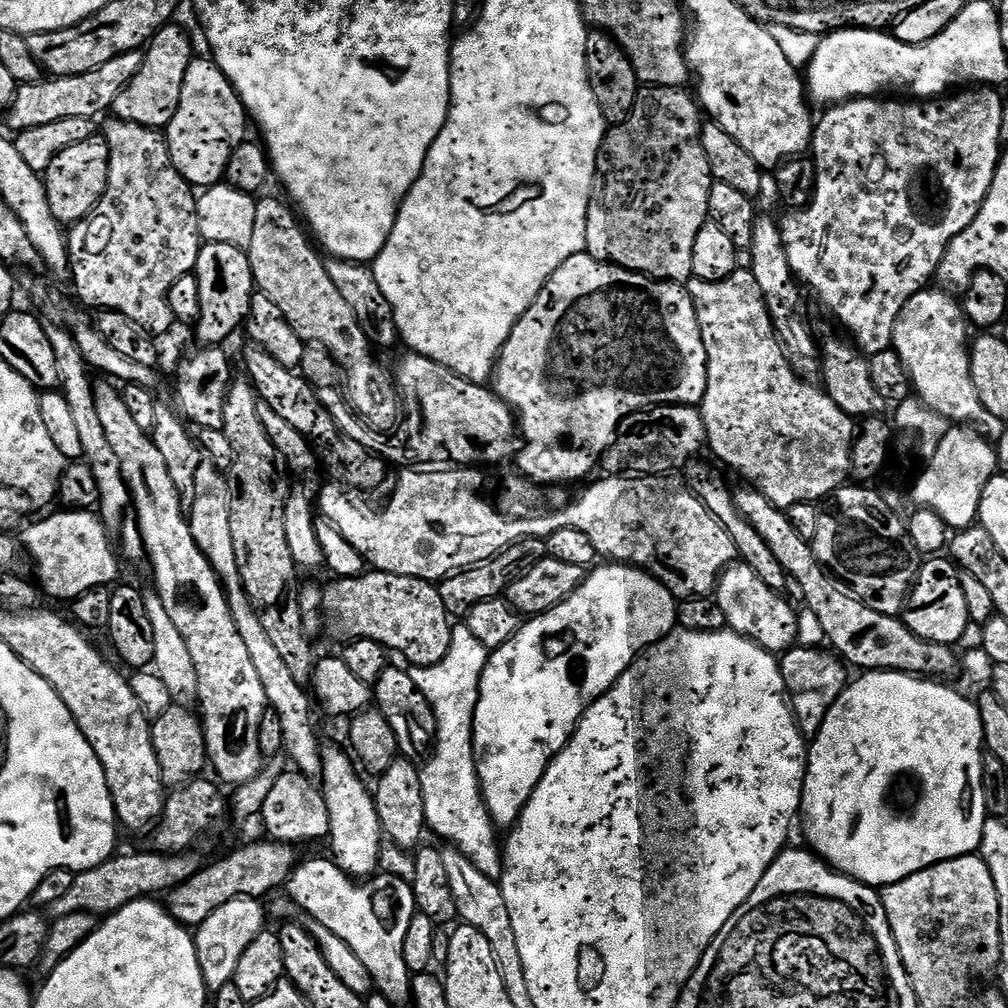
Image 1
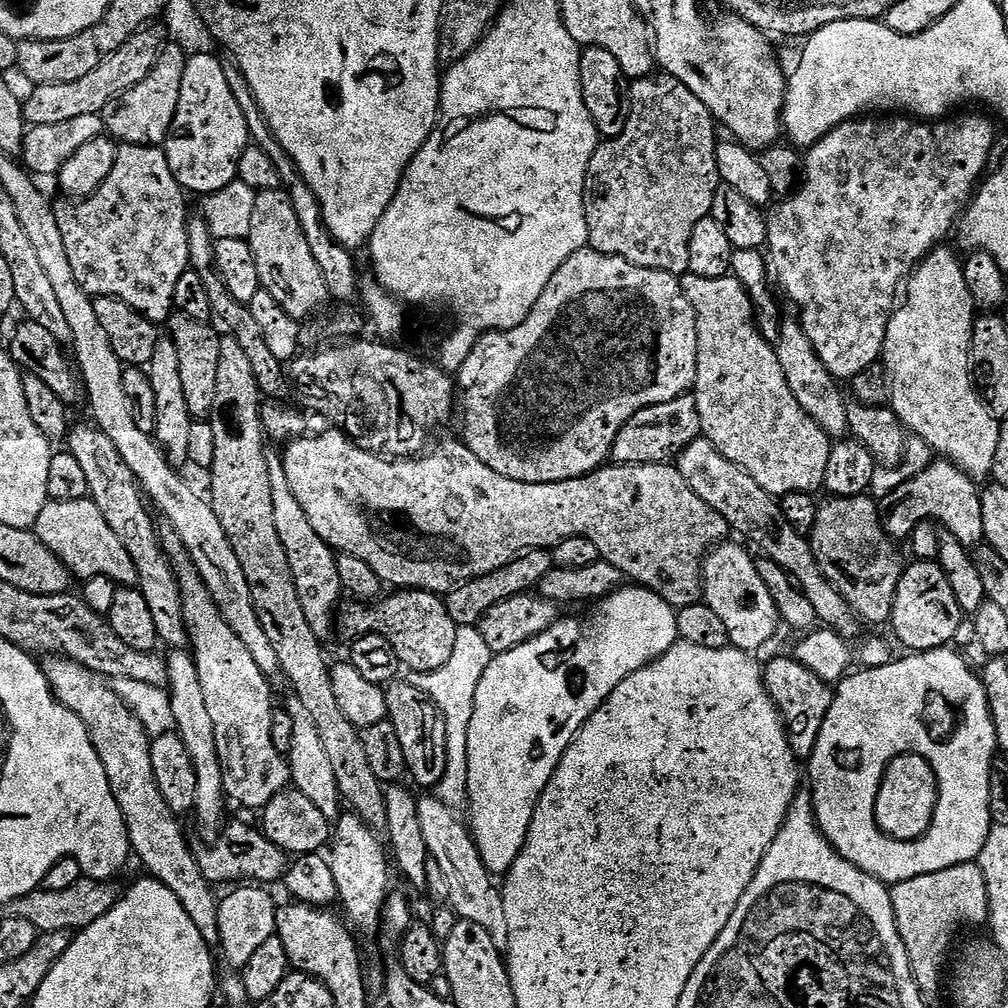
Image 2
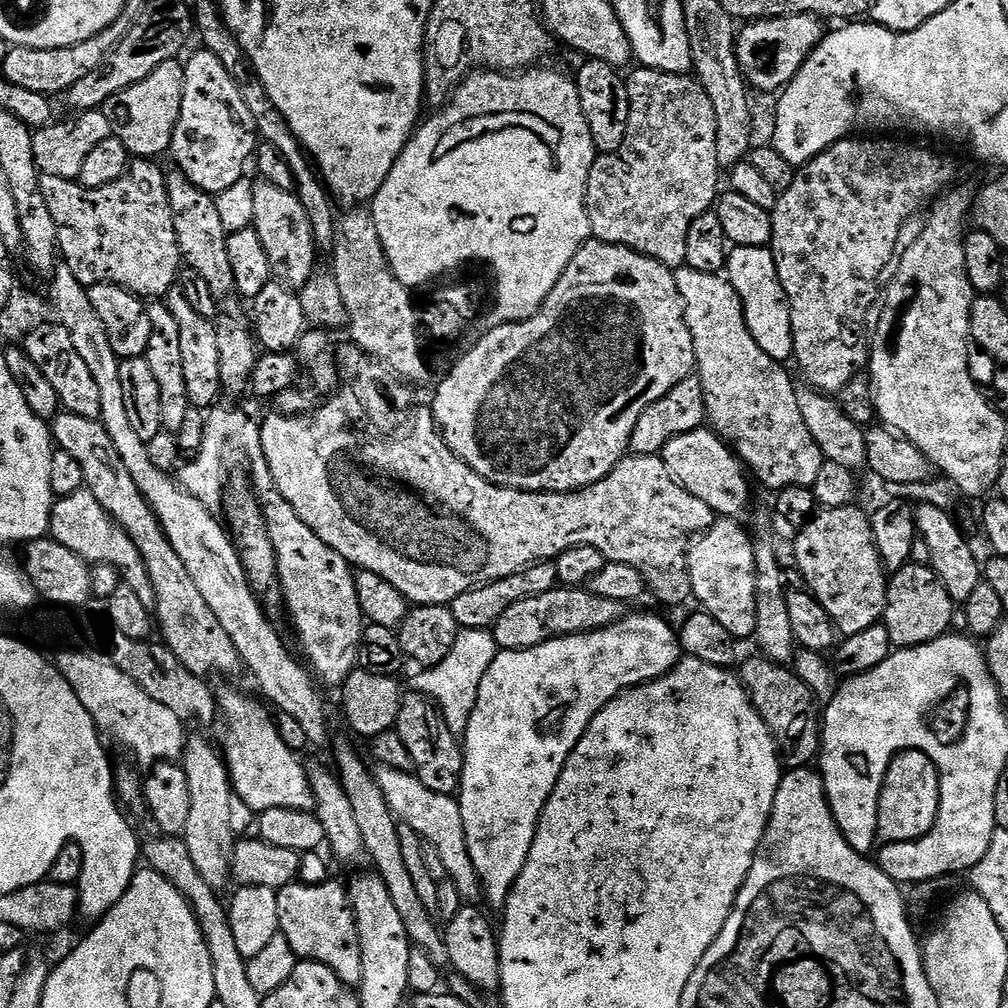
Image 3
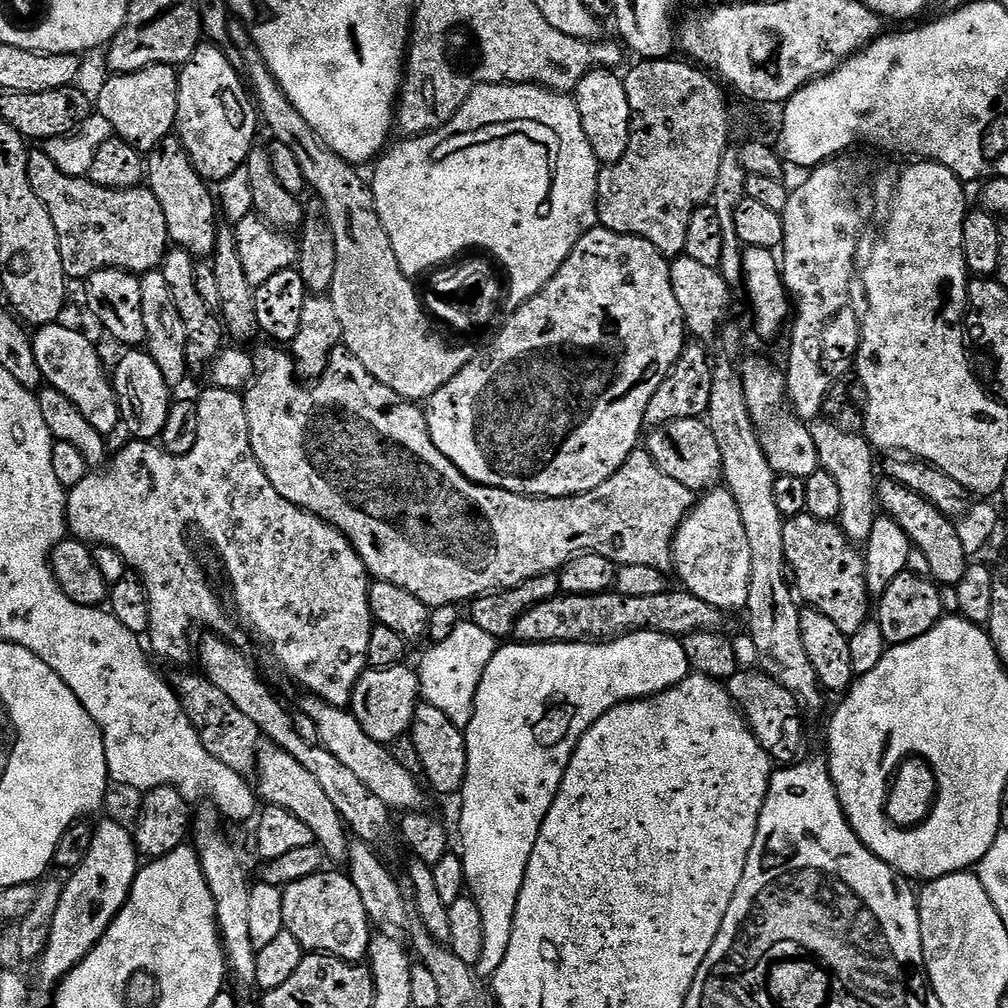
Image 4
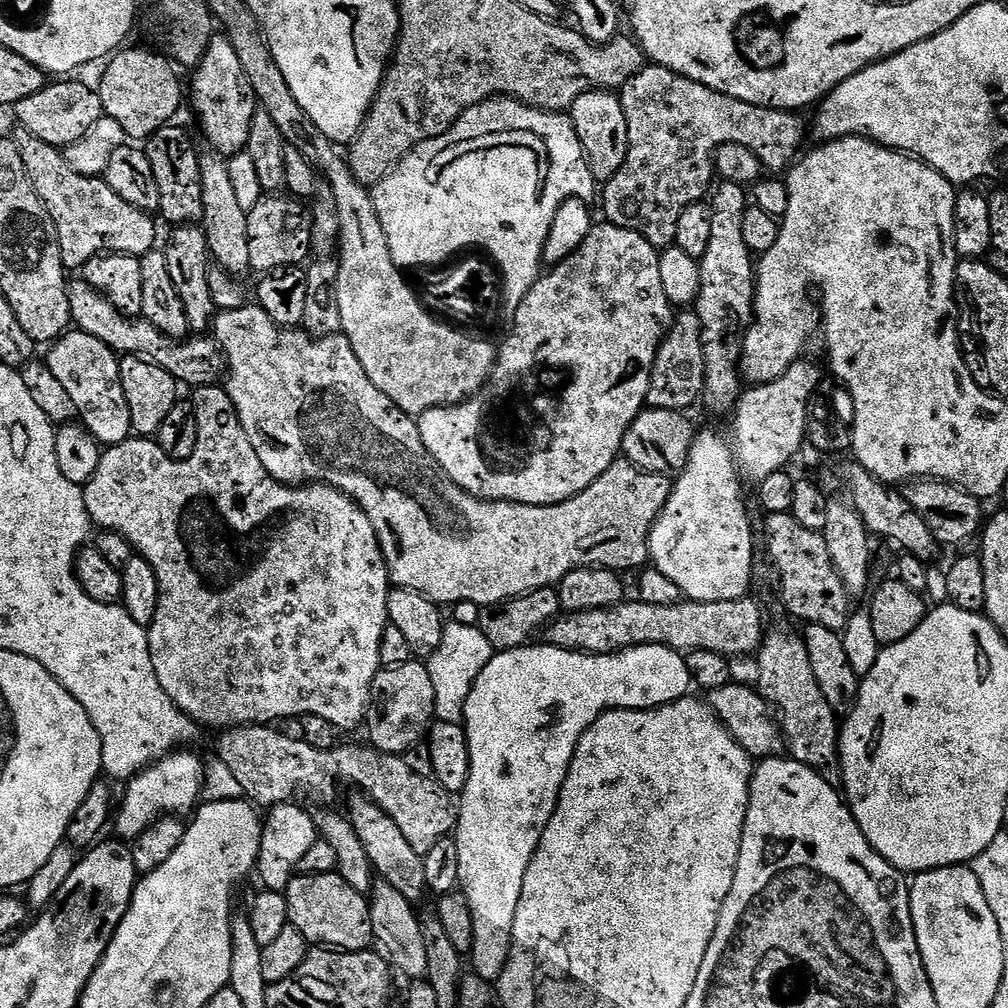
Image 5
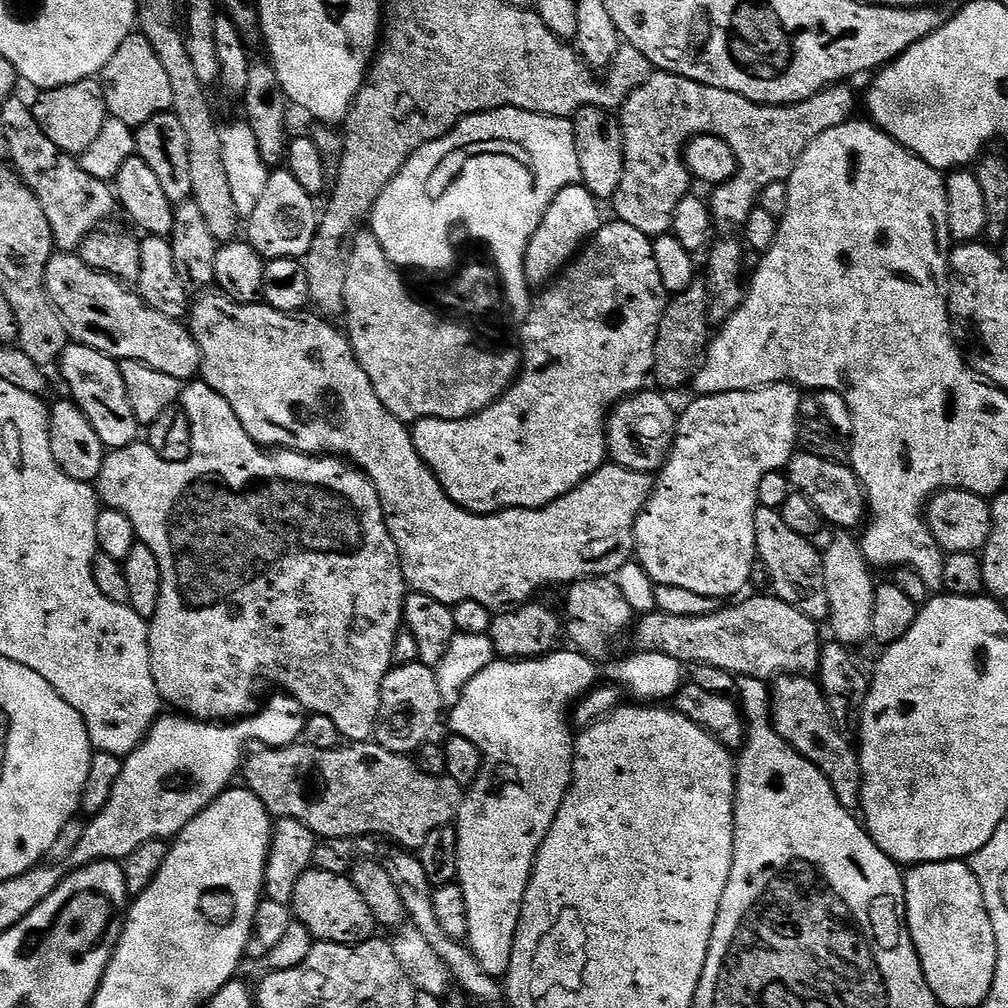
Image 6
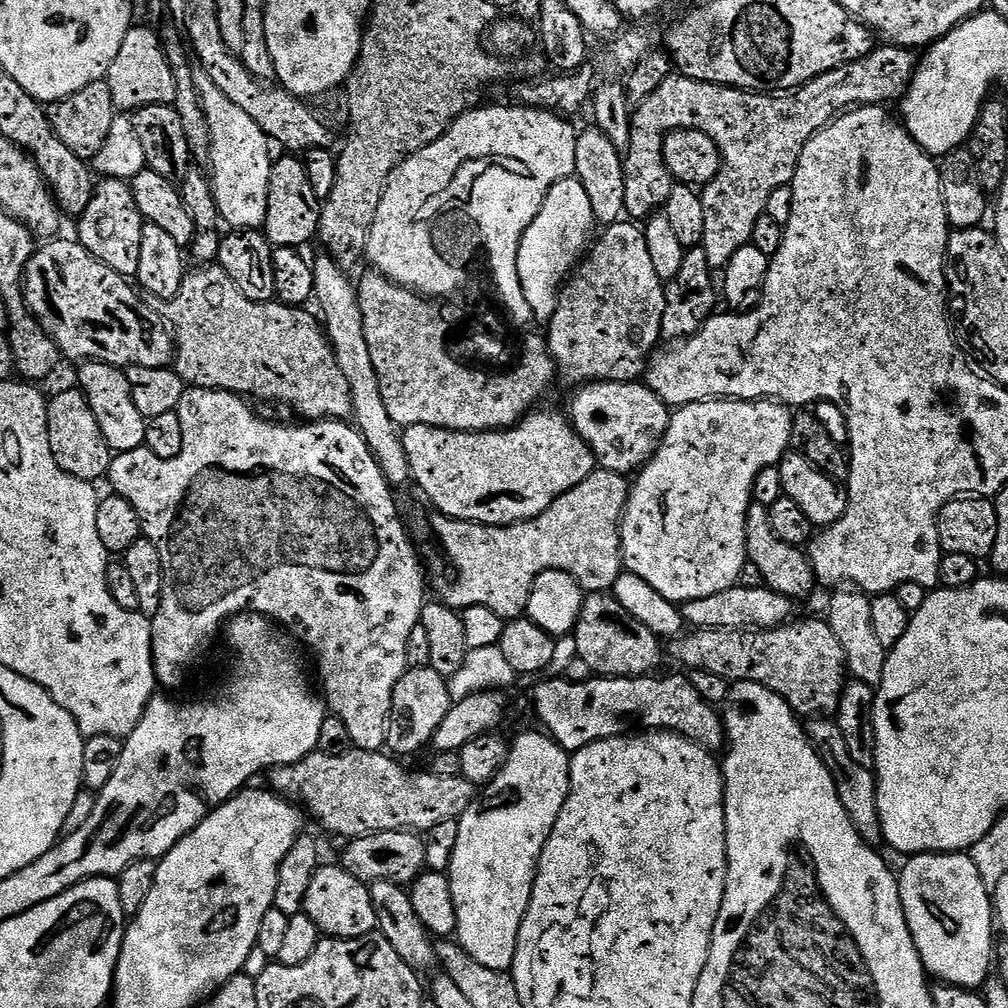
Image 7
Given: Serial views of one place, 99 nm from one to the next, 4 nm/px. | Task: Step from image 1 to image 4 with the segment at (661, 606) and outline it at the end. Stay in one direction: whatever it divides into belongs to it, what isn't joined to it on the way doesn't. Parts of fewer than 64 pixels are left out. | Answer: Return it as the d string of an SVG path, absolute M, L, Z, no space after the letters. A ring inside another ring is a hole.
M632 632L617 640L582 644L508 642L497 647L474 698L474 718L470 718L470 726L463 729L468 765L459 797L466 892L482 913L482 958L478 958L474 966L481 977L491 978L498 966L502 966L506 950L510 950L514 910L518 906L518 894L534 842L538 842L538 830L542 830L542 822L546 822L558 786L562 786L566 766L570 766L570 758L586 730L619 704L657 696L659 692L681 684L688 675L690 667L683 643L677 637L661 632Z

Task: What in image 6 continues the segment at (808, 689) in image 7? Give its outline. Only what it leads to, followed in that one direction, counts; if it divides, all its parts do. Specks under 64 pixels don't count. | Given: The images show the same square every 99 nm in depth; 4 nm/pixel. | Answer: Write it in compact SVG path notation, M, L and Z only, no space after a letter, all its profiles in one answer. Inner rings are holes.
M775 594L768 596L752 596L749 600L741 599L729 606L721 606L714 614L702 614L694 618L682 618L681 615L666 614L659 610L645 612L635 621L634 633L639 647L646 652L666 654L666 658L674 658L681 666L717 667L735 678L749 676L755 680L771 682L777 676L815 677L820 671L821 625L817 621L806 618L802 610L794 610L786 602L782 602Z

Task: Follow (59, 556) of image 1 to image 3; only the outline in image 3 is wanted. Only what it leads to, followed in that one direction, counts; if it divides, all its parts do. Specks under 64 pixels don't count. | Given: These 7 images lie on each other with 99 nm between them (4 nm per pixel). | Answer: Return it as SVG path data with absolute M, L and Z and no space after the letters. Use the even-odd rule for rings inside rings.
M81 490L61 496L52 506L51 539L62 542L68 550L74 550L89 565L109 564L120 572L123 583L128 584L138 598L149 606L155 605L156 594L150 580L150 574L146 568L146 562L142 560L142 554L138 552L138 546L134 544L120 525L112 519L112 516L94 498L94 494L87 490Z

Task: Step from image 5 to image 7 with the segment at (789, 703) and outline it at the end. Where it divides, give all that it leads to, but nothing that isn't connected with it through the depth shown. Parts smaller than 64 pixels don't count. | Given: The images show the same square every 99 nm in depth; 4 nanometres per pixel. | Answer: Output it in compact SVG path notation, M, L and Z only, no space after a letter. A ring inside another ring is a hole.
M812 718L807 721L806 735L814 746L816 753L822 758L822 762L830 770L834 778L834 786L838 790L838 798L842 798L842 806L846 806L846 814L858 830L858 834L867 844L880 846L884 844L882 834L882 822L878 816L878 790L876 789L876 774L873 769L866 766L858 766L850 750L846 746L846 738L842 730L832 718Z

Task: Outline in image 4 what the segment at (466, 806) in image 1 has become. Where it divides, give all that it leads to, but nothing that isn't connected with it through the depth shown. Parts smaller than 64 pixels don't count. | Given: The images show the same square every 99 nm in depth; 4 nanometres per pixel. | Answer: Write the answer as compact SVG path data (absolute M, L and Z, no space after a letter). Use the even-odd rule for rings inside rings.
M459 622L448 637L433 643L432 649L420 660L418 675L423 703L442 710L442 714L446 714L446 718L461 730L468 728L470 718L474 718L474 698L482 682L482 674L486 666L490 666L490 658L494 658L497 647L498 641L486 634L482 626Z

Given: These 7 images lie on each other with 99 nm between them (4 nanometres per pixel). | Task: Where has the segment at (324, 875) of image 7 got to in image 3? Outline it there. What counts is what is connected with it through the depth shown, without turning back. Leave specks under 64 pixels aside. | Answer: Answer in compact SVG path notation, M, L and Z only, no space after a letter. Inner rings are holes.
M329 878L322 884L297 882L279 889L276 893L279 935L290 942L300 960L313 960L322 966L330 966L343 984L356 986L362 978L362 946L358 926L352 913L349 889L335 884L334 880Z

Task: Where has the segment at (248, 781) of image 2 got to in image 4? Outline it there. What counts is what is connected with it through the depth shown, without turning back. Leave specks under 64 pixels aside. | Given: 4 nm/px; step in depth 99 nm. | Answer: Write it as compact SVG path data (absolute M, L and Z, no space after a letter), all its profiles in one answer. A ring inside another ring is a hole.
M275 746L261 747L256 762L256 772L258 777L260 776L259 799L265 805L290 810L290 814L302 818L302 822L310 826L316 843L324 851L325 857L331 863L332 860L336 863L333 865L347 865L350 843L348 825L345 824L342 814L338 814L334 802L330 802L330 797L322 791L322 785L315 780L314 774L310 774L310 770L306 770L306 766L297 762L289 752Z

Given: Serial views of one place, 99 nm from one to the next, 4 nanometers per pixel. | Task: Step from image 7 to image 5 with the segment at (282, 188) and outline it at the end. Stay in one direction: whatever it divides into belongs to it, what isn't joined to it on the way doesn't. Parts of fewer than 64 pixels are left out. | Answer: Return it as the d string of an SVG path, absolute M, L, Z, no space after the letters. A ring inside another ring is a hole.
M284 194L265 195L249 210L248 234L250 262L252 272L256 274L303 265L312 251L309 209L301 201Z

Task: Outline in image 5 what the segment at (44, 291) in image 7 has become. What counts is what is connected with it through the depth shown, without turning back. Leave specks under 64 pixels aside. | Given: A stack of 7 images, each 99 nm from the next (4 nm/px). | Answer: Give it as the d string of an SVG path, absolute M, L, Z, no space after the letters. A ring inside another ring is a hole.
M83 278L73 279L69 283L68 297L70 298L70 310L72 311L72 324L79 331L90 334L102 342L106 342L106 346L110 346L113 352L123 354L124 356L141 356L144 360L154 362L158 366L162 366L162 370L166 370L166 374L173 376L181 385L189 384L189 389L192 390L210 388L221 383L222 377L226 372L226 361L224 351L216 343L215 339L185 338L179 342L171 340L170 337L159 332L149 320L123 316L121 312L114 310L114 306L108 299L100 292L95 292Z

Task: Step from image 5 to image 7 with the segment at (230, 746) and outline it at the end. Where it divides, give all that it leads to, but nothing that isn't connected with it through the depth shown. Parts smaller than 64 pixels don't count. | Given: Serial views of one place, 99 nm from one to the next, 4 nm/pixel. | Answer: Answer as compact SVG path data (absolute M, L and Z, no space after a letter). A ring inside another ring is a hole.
M317 750L298 762L271 769L270 788L277 796L302 806L303 811L309 817L312 815L328 834L348 840L405 830L427 834L441 822L459 820L477 799L477 785L466 782L462 775L442 778L442 774L430 770L411 772L399 763L403 764L383 751L326 754Z

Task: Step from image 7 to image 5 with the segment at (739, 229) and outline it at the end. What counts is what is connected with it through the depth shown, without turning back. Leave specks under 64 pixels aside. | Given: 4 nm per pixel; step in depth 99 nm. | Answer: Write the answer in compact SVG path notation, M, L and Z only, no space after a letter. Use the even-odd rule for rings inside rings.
M646 66L618 92L626 114L628 152L626 162L614 178L605 181L600 198L604 200L605 219L614 225L640 232L657 250L671 247L676 240L678 219L686 207L701 203L713 187L715 179L715 152L718 146L741 144L760 159L769 173L780 174L797 159L796 151L804 140L804 128L799 115L779 108L763 108L730 98L710 90L690 78L671 72L668 68Z

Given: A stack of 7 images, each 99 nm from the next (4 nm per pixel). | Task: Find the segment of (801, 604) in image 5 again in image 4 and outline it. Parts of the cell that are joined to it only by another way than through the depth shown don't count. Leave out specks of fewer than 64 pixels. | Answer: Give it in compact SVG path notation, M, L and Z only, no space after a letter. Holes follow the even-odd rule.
M807 514L785 519L784 553L795 591L807 607L817 608L826 614L826 618L833 620L834 626L850 638L863 624L869 623L870 597L864 553L849 540L839 523L819 520Z

